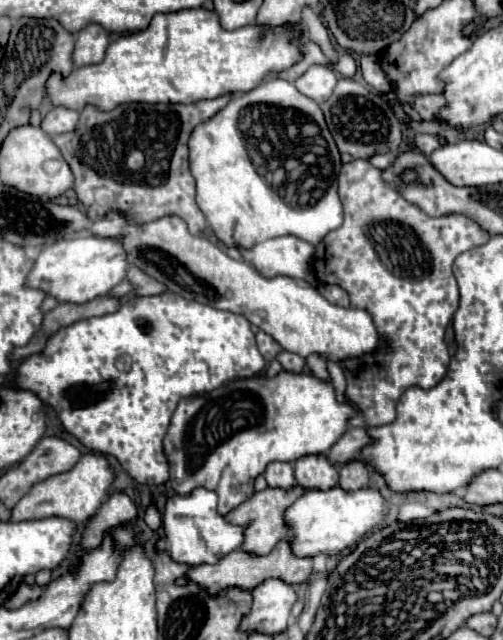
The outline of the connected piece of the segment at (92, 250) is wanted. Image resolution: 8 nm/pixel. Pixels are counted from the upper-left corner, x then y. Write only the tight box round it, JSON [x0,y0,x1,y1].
[27,235,129,303]

